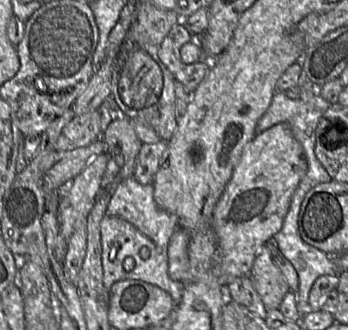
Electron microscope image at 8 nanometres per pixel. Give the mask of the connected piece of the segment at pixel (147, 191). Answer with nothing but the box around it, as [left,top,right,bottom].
[100,176,184,304]

